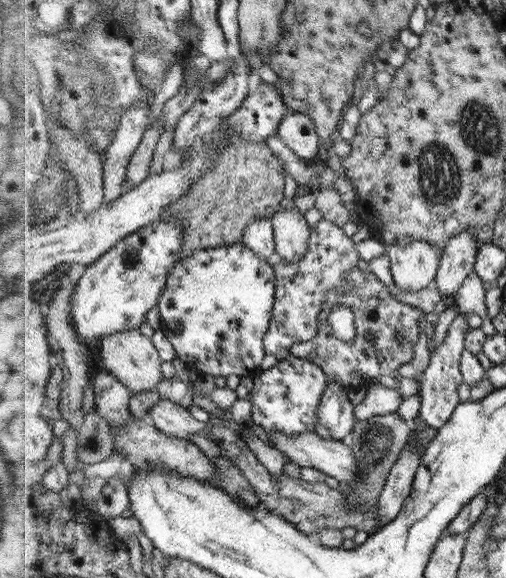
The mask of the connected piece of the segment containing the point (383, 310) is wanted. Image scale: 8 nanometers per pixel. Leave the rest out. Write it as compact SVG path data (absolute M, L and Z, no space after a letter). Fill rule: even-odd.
M366 272L364 286L353 287L352 290L341 291L332 289L327 292L327 301L319 312L319 332L311 340L294 344L290 355L304 357L321 366L327 374L328 381L338 380L345 389L370 388L376 384L379 377L386 377L389 382L401 378L399 369L408 363L415 352L415 345L419 341L419 319L425 314L418 307L402 303L392 296L386 284L383 284L373 272ZM339 305L346 305L354 314L356 335L349 342L338 339L329 324L329 315L332 309Z

